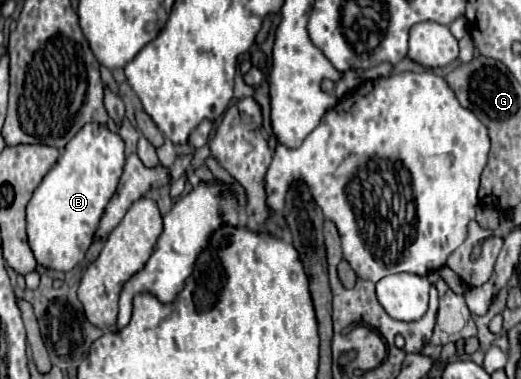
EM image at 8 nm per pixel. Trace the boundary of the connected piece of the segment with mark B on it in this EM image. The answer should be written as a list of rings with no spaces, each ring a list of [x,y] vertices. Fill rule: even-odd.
[[[84,126],[64,148],[54,168],[34,190],[26,208],[28,242],[38,264],[68,272],[84,260],[102,210],[110,202],[124,168],[124,142],[106,126]]]

